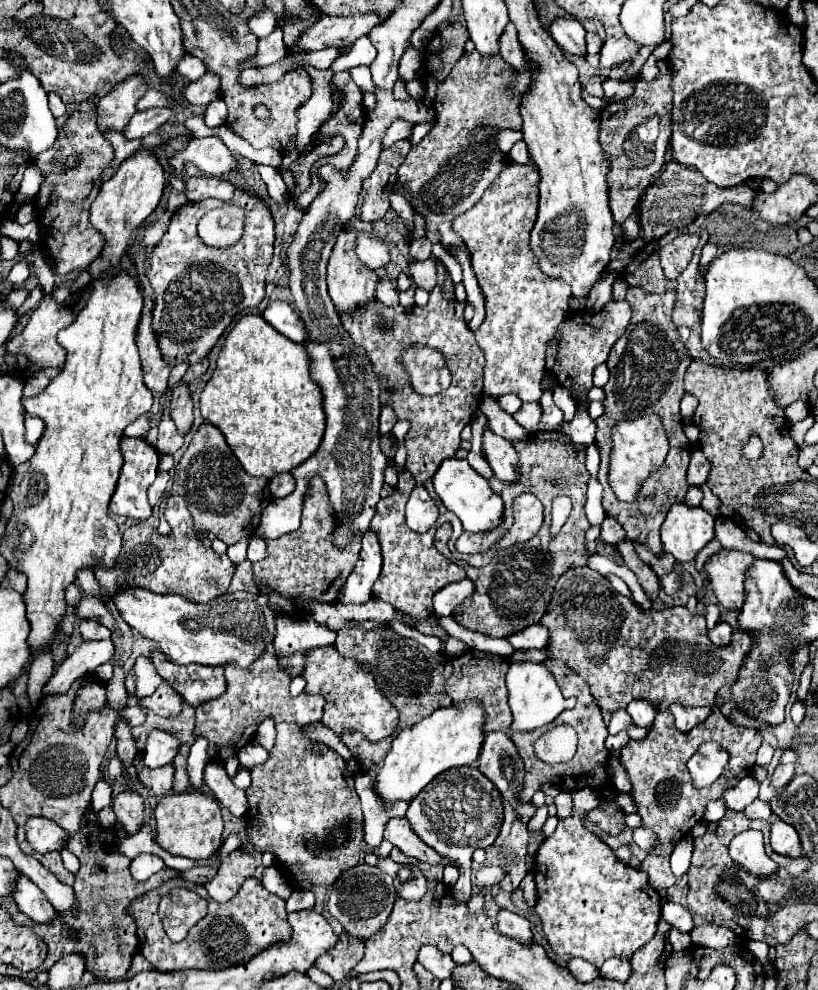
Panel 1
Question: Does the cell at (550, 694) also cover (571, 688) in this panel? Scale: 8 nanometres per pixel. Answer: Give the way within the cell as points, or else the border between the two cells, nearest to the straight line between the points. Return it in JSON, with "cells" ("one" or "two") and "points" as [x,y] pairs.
{"cells":"two","points":[[544,663],[554,675],[564,698],[570,701]]}

